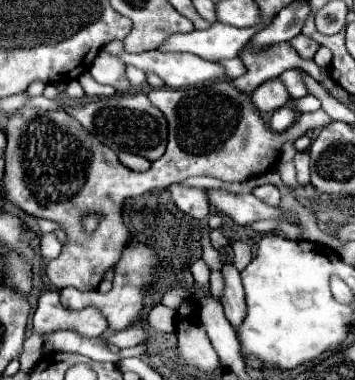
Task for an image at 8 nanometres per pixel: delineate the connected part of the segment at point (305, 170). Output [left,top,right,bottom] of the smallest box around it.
[293,153,310,185]

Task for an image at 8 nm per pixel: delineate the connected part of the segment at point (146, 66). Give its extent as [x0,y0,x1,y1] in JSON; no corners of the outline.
[103,41,225,87]

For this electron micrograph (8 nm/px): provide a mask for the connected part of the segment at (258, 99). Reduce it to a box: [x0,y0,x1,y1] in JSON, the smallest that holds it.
[251,79,291,115]

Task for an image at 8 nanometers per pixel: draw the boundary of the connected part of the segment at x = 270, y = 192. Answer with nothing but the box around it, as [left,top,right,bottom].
[253,185,281,207]

